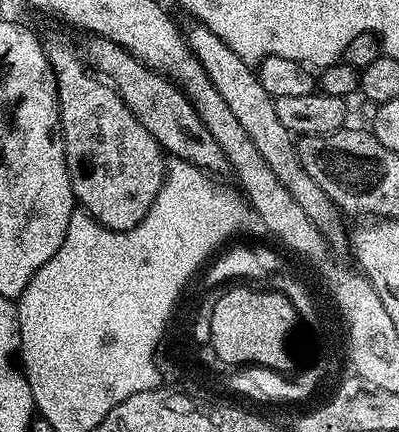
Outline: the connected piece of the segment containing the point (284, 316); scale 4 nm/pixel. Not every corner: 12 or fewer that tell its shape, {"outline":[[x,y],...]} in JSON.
{"outline":[[264,289],[214,298],[216,349],[287,366],[293,303]]}

